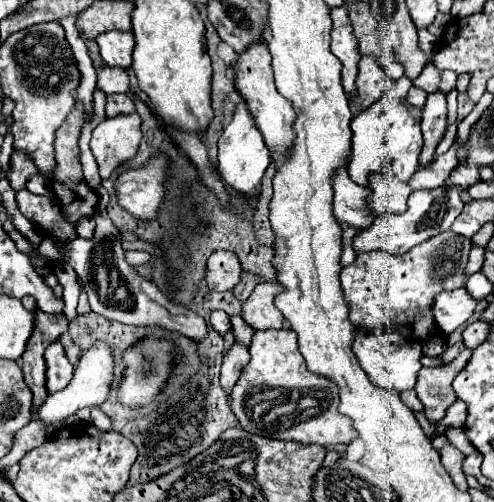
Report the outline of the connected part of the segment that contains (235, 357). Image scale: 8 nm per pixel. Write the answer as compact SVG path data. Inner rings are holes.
M234 344L228 350L228 354L224 356L224 364L222 364L222 372L220 372L220 386L224 388L226 396L232 394L232 388L234 388L236 380L240 378L242 368L248 364L248 360L250 360L248 348L240 346L240 344Z

